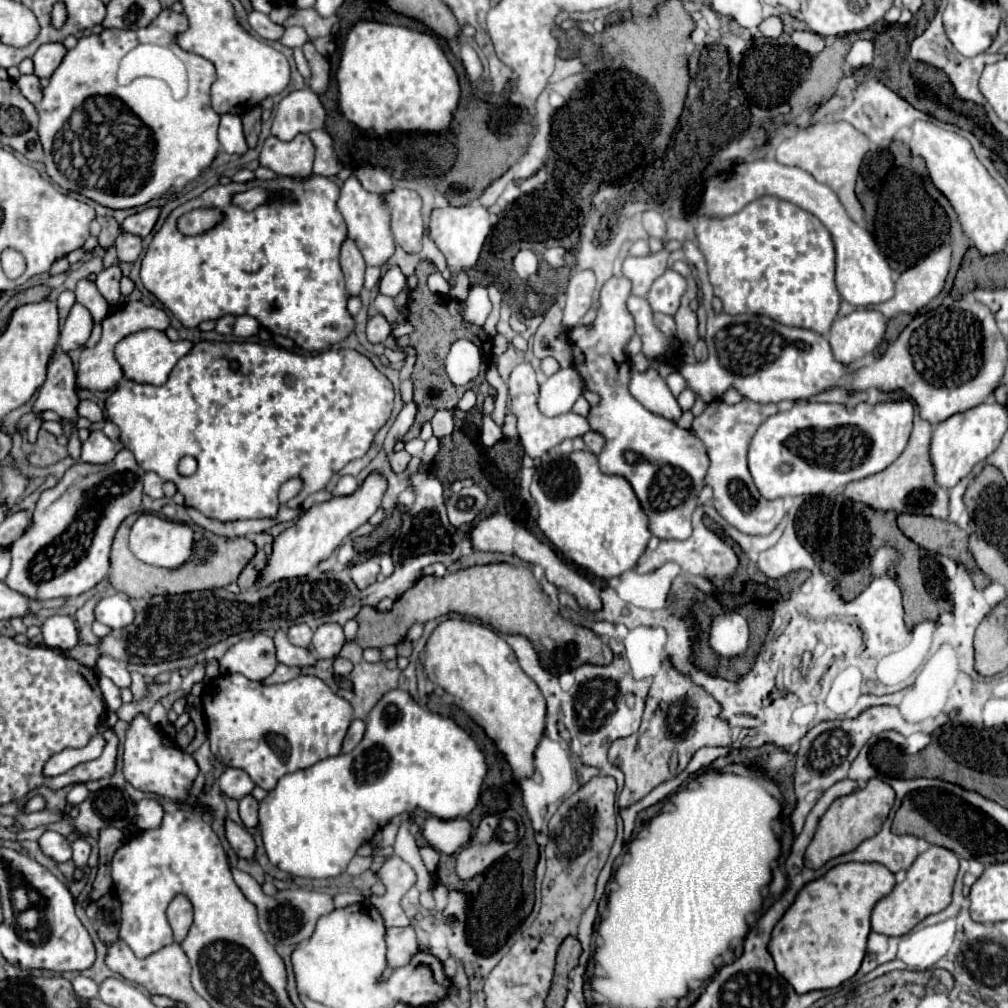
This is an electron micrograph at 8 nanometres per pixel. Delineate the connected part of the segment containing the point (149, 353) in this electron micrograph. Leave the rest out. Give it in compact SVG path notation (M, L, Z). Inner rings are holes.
M146 328L134 334L128 334L124 340L120 340L116 344L116 360L120 362L122 370L124 370L124 378L134 380L134 382L142 382L142 384L154 384L160 386L166 382L170 370L176 366L176 362L180 358L184 358L190 350L192 350L192 342L190 340L178 340L172 342L164 332L154 330L154 328Z

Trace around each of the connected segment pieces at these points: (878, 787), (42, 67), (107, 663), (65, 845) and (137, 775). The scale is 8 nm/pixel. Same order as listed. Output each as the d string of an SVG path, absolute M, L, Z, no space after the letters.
M870 778L866 788L856 790L856 792L852 792L848 796L842 796L842 798L834 800L832 806L826 810L826 814L822 816L820 824L818 824L814 840L806 850L804 864L808 868L820 868L830 858L846 854L846 852L854 850L860 842L872 838L876 832L880 832L884 820L888 818L888 814L890 814L890 810L894 806L894 798L896 798L896 794L894 794L890 784L886 784L880 778Z
M60 42L42 44L34 54L34 74L38 78L50 78L52 72L60 66L62 58L66 56L66 48Z
M100 656L100 660L96 662L96 668L100 670L102 676L108 676L118 688L130 688L130 684L132 684L130 672L122 662L118 662L110 656Z
M52 830L44 832L40 836L38 844L40 844L42 852L46 856L50 856L52 860L56 860L56 862L66 862L66 860L72 858L72 846L70 846L70 842L62 834L58 834L58 832L52 832Z
M138 716L132 720L126 742L124 742L124 776L126 780L140 792L146 794L160 794L172 800L182 800L182 802L194 802L192 796L188 796L188 788L192 786L198 766L190 754L180 752L178 748L162 746L160 742L160 730L154 728L146 716Z

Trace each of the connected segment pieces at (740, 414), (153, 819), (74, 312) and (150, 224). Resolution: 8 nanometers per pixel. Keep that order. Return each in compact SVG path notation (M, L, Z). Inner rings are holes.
M748 398L734 406L726 404L724 400L714 400L692 422L692 430L706 444L710 456L710 468L704 482L714 490L712 504L726 518L726 522L730 522L734 528L738 528L744 534L760 534L760 536L770 534L786 514L782 498L764 500L760 496L758 488L752 482L748 470L748 458L746 458L754 432L766 418L770 418L776 412L778 412L776 404L756 404Z
M144 798L136 804L136 826L140 830L150 830L150 828L158 828L162 824L162 816L164 816L164 808L152 800L152 798Z
M74 304L60 334L60 348L64 352L82 348L92 332L92 316L82 304Z
M144 208L142 212L136 212L132 216L128 216L124 222L122 222L122 230L124 232L130 232L130 234L136 234L136 236L148 236L158 220L158 214L160 214L160 208Z

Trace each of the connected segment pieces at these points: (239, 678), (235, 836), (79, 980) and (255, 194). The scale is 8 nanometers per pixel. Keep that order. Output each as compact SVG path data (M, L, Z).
M242 674L218 676L204 686L202 706L208 722L210 748L216 760L224 766L234 766L248 772L252 782L268 792L276 786L276 782L282 776L310 768L312 764L324 758L340 754L344 736L352 722L350 704L336 692L332 692L316 676L298 676L286 684L272 684L272 686L252 682Z
M226 822L226 840L230 842L230 846L234 848L234 852L246 860L254 858L254 840L252 836L238 826L236 822Z
M76 976L72 980L72 986L74 986L74 992L76 996L84 998L84 1000L90 1000L90 998L96 998L98 996L98 984L86 976Z
M252 188L252 190L238 192L236 196L232 196L232 204L236 204L238 208L244 208L244 210L254 210L256 206L268 202L268 196L270 196L270 192L266 192L262 188Z

